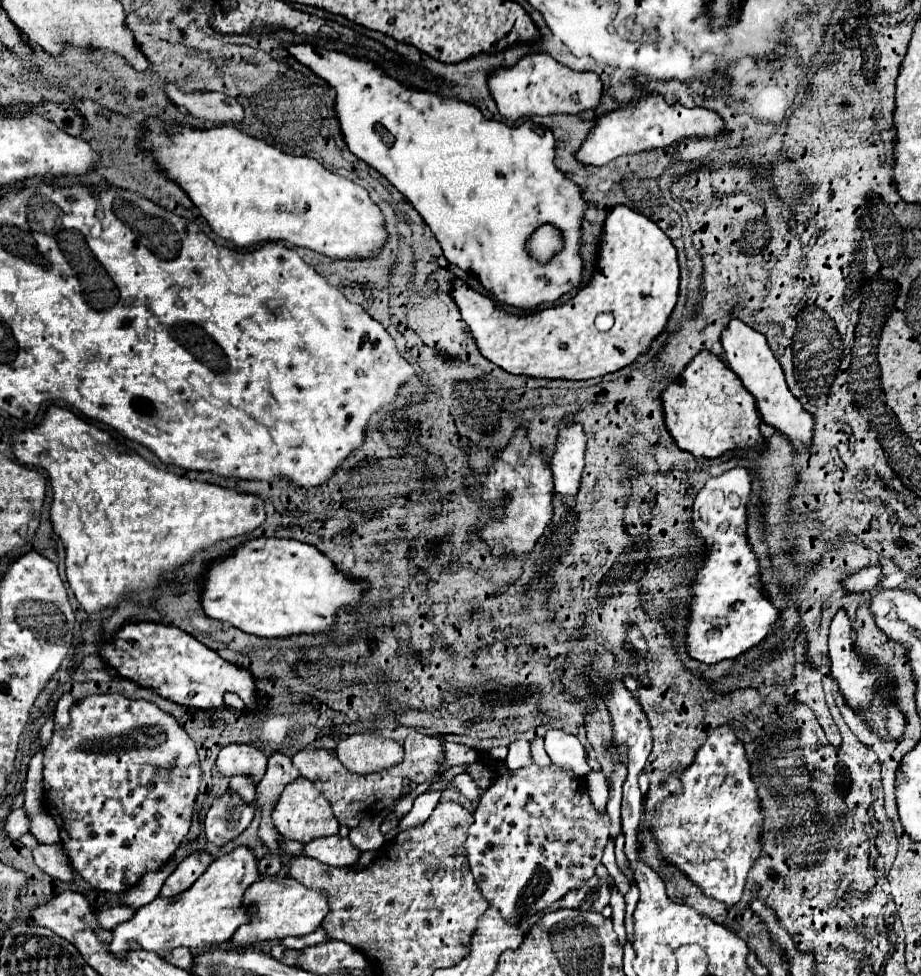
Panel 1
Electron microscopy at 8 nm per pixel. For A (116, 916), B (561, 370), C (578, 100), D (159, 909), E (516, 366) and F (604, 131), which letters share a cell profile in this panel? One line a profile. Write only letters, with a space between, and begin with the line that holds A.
A
B E
C
D
F

